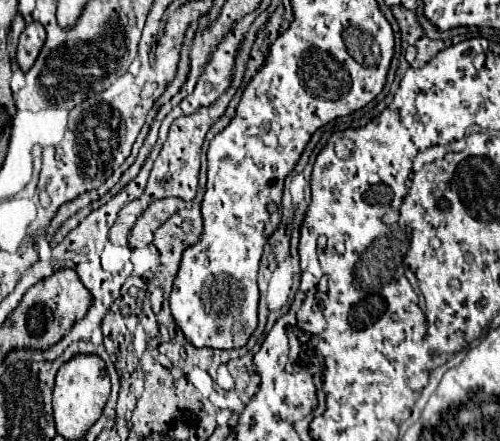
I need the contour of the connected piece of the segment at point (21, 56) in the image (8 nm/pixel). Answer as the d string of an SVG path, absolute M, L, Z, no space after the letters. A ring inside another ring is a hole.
M32 22L30 26L24 28L24 32L20 34L18 50L16 50L16 60L22 68L22 72L28 72L32 68L32 64L36 62L44 42L46 42L46 32L44 32L42 24Z

